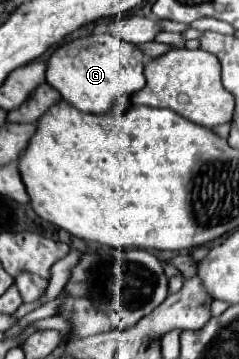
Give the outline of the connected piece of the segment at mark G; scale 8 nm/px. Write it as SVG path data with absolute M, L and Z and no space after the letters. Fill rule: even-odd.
M91 34L57 48L47 60L45 80L77 110L91 114L109 112L123 96L131 96L145 86L143 52L115 34Z

